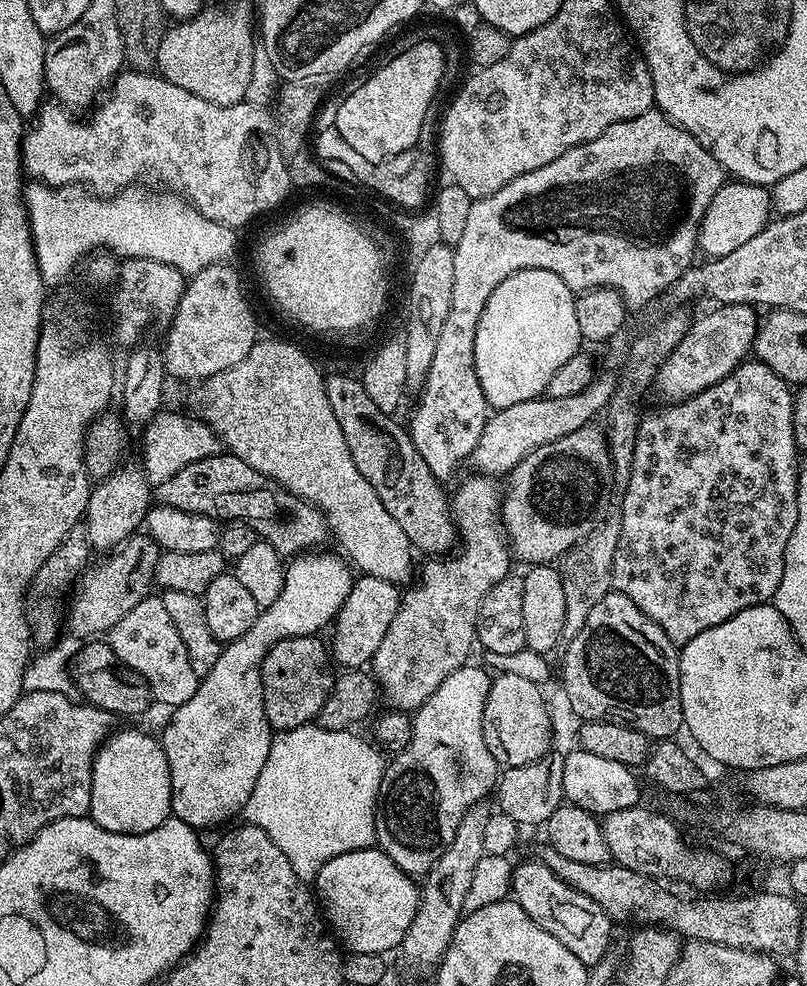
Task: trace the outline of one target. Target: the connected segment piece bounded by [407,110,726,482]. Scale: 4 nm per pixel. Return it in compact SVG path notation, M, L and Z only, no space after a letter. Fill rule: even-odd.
M653 110L646 114L638 114L638 118L633 120L610 126L605 132L598 134L598 138L566 150L562 158L554 158L554 162L546 162L546 166L538 166L538 170L530 170L530 174L522 174L514 178L514 182L506 182L502 190L481 200L474 200L470 206L470 215L462 238L458 238L454 246L454 295L450 298L450 314L442 326L442 335L438 338L434 363L426 374L424 387L418 393L420 405L412 412L412 424L407 425L418 454L422 454L426 466L430 466L430 474L434 474L441 482L447 481L447 476L454 475L456 467L463 460L465 463L471 457L474 446L478 446L478 438L482 436L482 430L490 415L490 405L486 402L486 394L478 382L478 370L474 358L474 334L478 330L478 322L482 318L486 302L492 297L494 290L498 290L498 286L506 282L506 278L510 278L510 274L527 268L550 270L550 274L558 274L558 278L566 282L566 286L573 294L588 292L592 288L612 288L624 299L624 305L629 310L644 308L651 300L656 300L659 296L663 297L672 284L678 282L678 278L682 278L684 271L693 267L695 260L692 259L698 256L696 239L700 233L700 223L706 214L706 206L710 206L714 194L718 194L718 190L724 183L726 183L724 167L716 161L714 154L707 152L702 142L698 142L698 138L694 138L689 132L679 128L670 117L659 110Z

